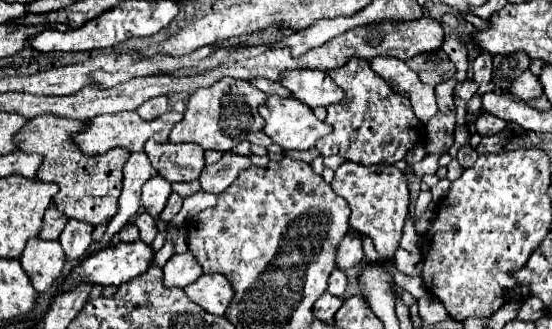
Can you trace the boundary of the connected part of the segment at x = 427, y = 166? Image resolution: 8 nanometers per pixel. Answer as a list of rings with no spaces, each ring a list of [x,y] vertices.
[[[429,152],[421,162],[413,164],[411,168],[413,168],[413,172],[415,172],[415,174],[419,174],[419,176],[423,176],[423,174],[435,174],[435,172],[437,172],[437,168],[439,168],[439,158],[441,158],[441,156],[443,156],[443,154]]]

